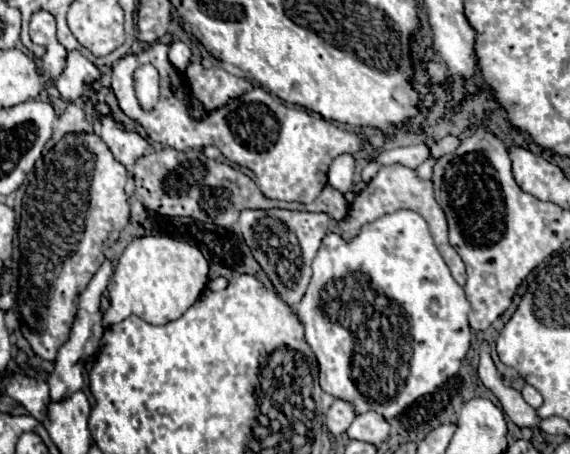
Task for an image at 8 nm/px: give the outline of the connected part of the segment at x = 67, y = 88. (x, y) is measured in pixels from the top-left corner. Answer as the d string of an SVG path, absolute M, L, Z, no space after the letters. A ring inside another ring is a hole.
M68 52L66 68L62 70L60 78L56 80L56 88L60 90L66 102L81 97L86 86L98 80L98 68L90 64L80 52Z

